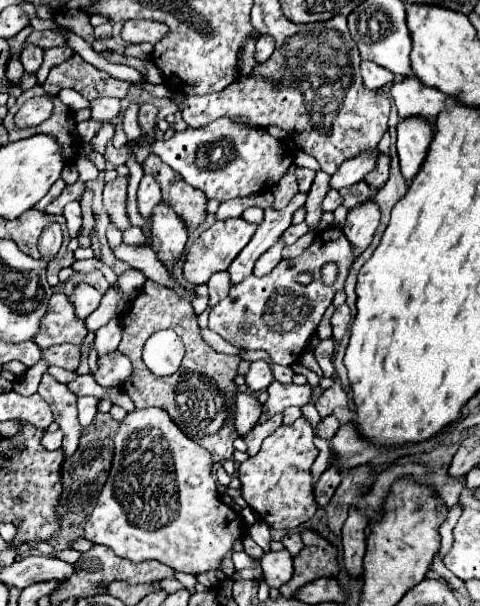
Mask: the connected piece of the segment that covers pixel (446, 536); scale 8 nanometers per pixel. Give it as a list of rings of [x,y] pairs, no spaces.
[[[462,505],[452,507],[450,513],[448,513],[448,517],[446,517],[446,521],[440,525],[440,557],[444,557],[444,553],[452,545],[452,529],[454,529],[460,513],[462,513]]]

